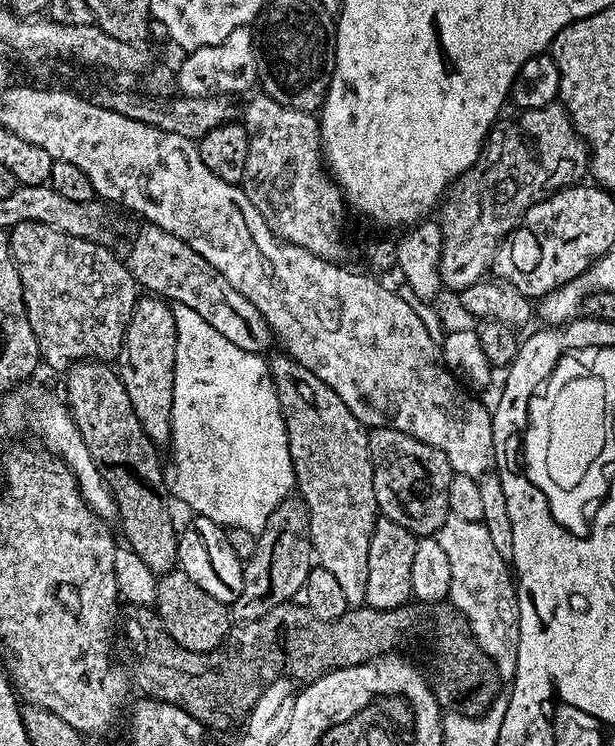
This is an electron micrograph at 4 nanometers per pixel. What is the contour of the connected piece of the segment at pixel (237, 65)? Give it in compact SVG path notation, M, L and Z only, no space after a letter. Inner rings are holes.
M238 27L229 37L214 46L191 49L177 67L177 89L186 96L208 97L236 96L252 86L254 88L257 83L257 60L253 35L249 27Z

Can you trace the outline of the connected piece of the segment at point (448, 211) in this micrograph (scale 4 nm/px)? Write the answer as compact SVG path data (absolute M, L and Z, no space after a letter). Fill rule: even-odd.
M555 103L544 108L530 108L525 116L524 124L536 146L537 156L534 157L528 148L520 148L520 140L516 136L510 137L505 144L485 143L478 159L458 177L450 189L450 195L439 205L438 219L442 230L440 283L445 289L453 288L453 293L459 294L466 286L485 279L497 246L539 200L545 200L565 185L571 186L589 175L588 146L574 130L563 106Z

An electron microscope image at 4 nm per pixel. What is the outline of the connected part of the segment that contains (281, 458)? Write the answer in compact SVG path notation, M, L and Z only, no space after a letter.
M173 303L172 313L176 327L176 361L170 441L171 495L193 508L193 513L202 514L225 529L241 528L258 534L266 526L266 518L270 518L296 488L288 431L274 390L269 361L263 355L242 350L234 346L234 342L222 338L222 334L218 334L206 318L190 310L190 306Z

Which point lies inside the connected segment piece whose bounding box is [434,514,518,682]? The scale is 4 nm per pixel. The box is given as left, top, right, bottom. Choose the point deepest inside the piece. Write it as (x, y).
(482, 585)

